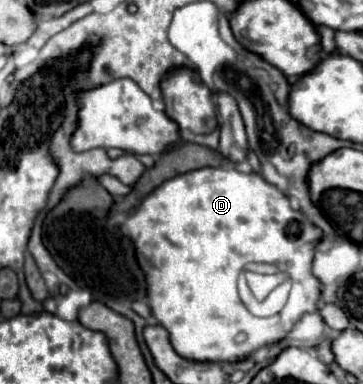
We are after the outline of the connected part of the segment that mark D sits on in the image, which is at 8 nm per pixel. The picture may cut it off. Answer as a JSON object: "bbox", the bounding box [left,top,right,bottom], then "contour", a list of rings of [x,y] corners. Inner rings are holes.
{"bbox":[123,167,321,363],"contour":[[[203,167],[197,171],[189,171],[183,175],[177,175],[169,181],[165,181],[161,187],[157,187],[151,195],[147,195],[141,203],[141,207],[127,217],[127,221],[123,223],[123,233],[127,233],[127,237],[131,237],[135,241],[135,249],[137,249],[137,257],[139,257],[139,265],[143,265],[143,271],[147,273],[147,283],[149,283],[149,301],[151,301],[151,311],[155,315],[155,319],[169,331],[171,337],[171,345],[173,349],[185,357],[185,359],[193,359],[193,361],[211,361],[211,363],[235,363],[235,361],[243,361],[247,359],[247,355],[251,355],[253,351],[279,343],[293,327],[295,323],[305,315],[305,313],[313,313],[317,311],[317,301],[321,297],[321,283],[319,279],[313,275],[311,271],[311,263],[315,257],[315,245],[321,241],[321,229],[317,225],[313,225],[301,211],[295,211],[289,205],[289,197],[283,195],[275,185],[267,183],[259,173],[241,173],[235,167]],[[247,263],[273,263],[283,271],[285,279],[291,279],[293,287],[289,293],[289,301],[283,307],[283,311],[279,311],[273,317],[255,317],[247,311],[247,307],[243,307],[239,293],[237,293],[237,277],[239,273],[245,269]]]}

